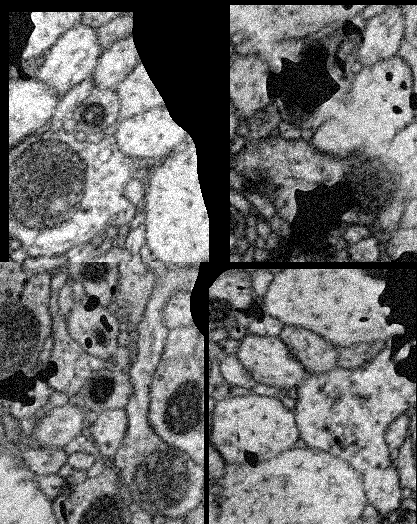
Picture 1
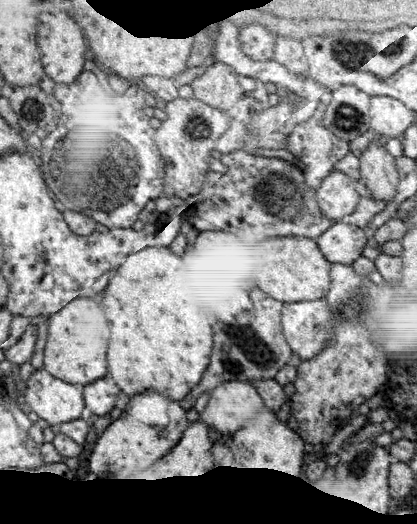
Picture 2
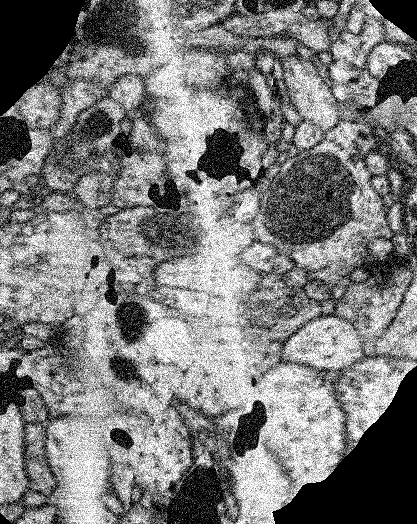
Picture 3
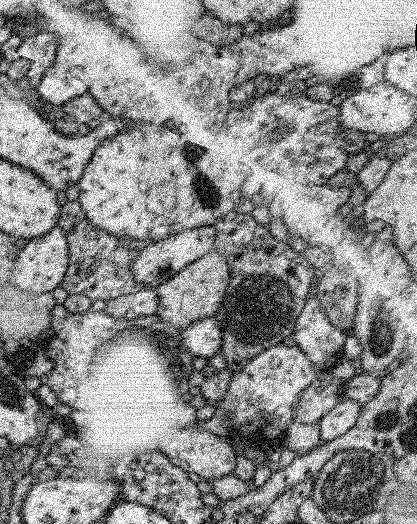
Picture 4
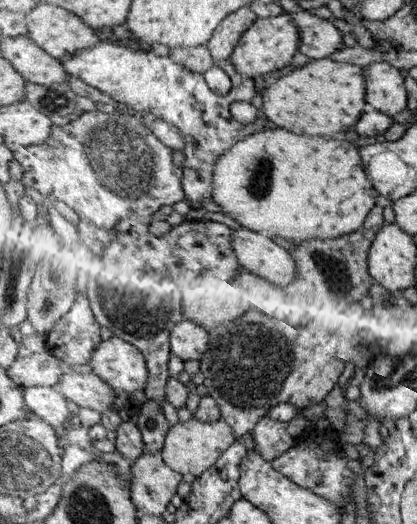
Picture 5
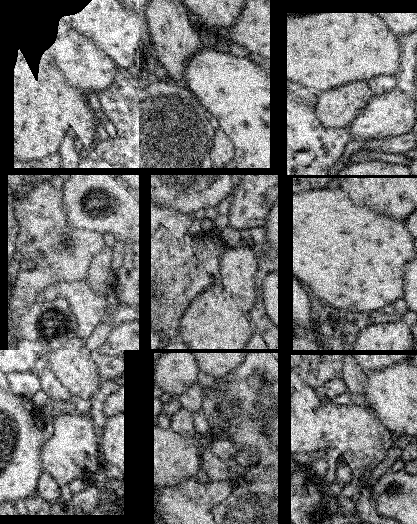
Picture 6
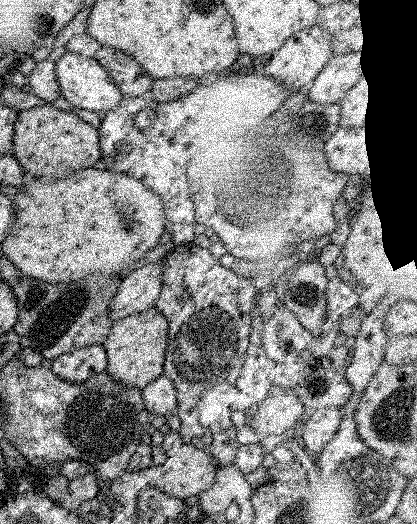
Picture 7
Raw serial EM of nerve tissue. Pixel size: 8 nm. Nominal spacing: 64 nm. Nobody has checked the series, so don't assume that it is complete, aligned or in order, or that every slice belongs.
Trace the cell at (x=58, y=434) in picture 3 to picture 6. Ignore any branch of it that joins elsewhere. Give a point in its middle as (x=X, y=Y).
(x=392, y=112)

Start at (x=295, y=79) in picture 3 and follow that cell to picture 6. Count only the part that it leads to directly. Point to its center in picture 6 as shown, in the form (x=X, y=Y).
(x=167, y=458)

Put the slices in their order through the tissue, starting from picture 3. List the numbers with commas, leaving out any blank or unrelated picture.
3, 4, 5, 7, 1, 2, 6

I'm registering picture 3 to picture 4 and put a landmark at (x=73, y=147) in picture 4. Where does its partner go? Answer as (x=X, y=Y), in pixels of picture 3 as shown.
(x=228, y=434)

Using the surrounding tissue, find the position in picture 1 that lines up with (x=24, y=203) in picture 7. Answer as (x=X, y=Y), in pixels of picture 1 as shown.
(x=232, y=492)

